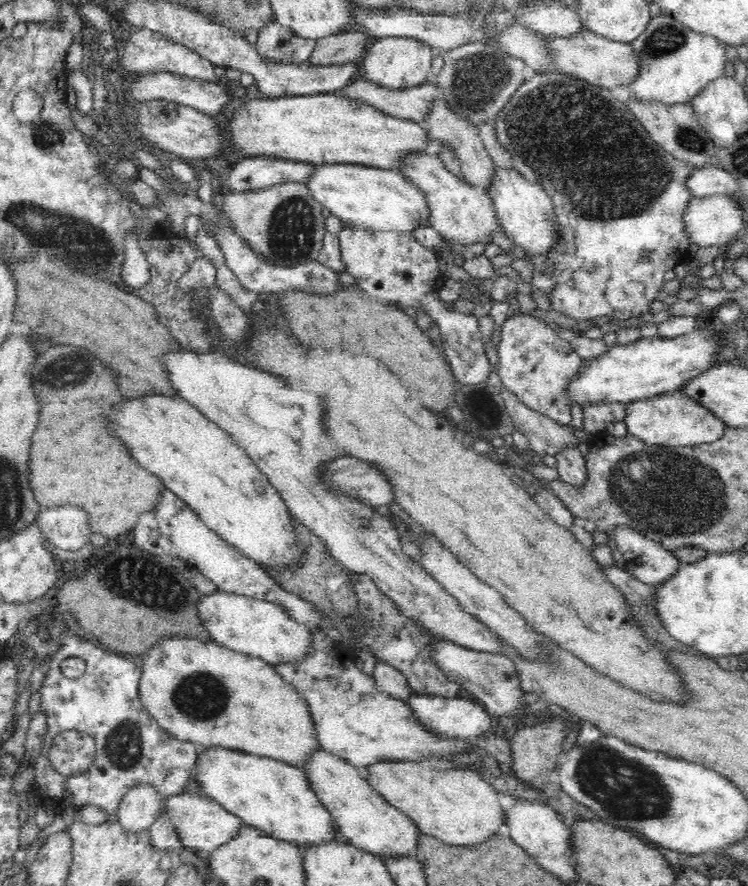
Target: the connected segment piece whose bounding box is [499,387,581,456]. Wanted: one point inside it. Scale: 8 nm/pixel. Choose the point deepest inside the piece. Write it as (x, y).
(547, 437)

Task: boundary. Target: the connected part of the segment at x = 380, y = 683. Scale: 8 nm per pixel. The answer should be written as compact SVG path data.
M379 660L375 664L373 677L375 685L380 691L403 700L404 702L410 700L410 696L414 693L404 673Z

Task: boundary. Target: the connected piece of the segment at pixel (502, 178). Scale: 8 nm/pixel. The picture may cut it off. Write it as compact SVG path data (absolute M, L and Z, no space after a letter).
M515 168L496 170L494 184L486 190L492 197L498 213L498 221L513 244L524 248L530 256L547 256L560 242L560 223L556 219L552 197L538 184L526 180Z

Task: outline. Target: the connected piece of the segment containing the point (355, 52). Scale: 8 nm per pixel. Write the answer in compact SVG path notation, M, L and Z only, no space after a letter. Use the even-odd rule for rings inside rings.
M357 27L342 35L330 36L317 42L308 64L326 66L352 62L361 57L367 40L371 39L366 32Z

